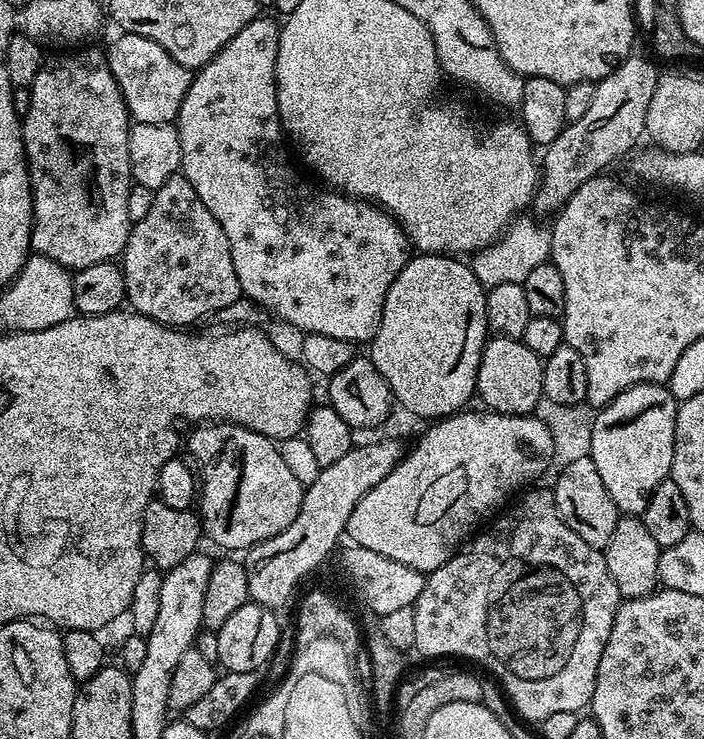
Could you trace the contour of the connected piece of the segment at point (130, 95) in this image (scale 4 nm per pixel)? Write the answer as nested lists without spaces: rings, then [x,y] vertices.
[[[125,32],[106,48],[108,65],[122,90],[128,115],[137,124],[171,124],[180,113],[182,98],[190,90],[193,73],[178,62],[158,42]]]

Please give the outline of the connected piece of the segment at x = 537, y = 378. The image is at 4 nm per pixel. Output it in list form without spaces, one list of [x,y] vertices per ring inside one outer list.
[[[493,335],[484,341],[482,358],[476,375],[476,396],[481,400],[485,409],[510,414],[511,416],[526,416],[537,411],[536,407],[542,404],[544,387],[542,374],[544,373],[544,360],[524,344],[523,339],[514,336]]]

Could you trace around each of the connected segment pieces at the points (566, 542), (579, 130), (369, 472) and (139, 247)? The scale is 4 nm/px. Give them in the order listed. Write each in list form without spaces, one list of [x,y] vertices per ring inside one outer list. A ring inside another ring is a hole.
[[[551,487],[535,488],[525,491],[507,511],[500,514],[505,516],[497,515],[491,521],[492,528],[485,527],[467,547],[457,551],[456,555],[450,557],[441,568],[427,573],[422,594],[418,594],[414,605],[415,651],[421,652],[424,656],[461,656],[464,660],[473,660],[474,663],[489,668],[500,679],[505,694],[512,699],[517,712],[515,715],[524,722],[539,722],[550,718],[550,714],[567,712],[580,714],[583,713],[583,708],[585,711],[591,705],[598,662],[602,659],[602,650],[606,650],[606,638],[610,638],[610,626],[614,626],[616,612],[622,603],[618,586],[614,586],[614,578],[610,578],[610,570],[606,566],[603,551],[590,546],[590,542],[582,542],[582,538],[578,538],[578,534],[574,534],[574,530],[570,530],[570,526],[562,522],[556,505],[556,493]]]
[[[629,55],[627,60],[612,71],[606,79],[599,81],[594,90],[594,103],[582,118],[565,124],[562,134],[554,138],[554,142],[547,145],[542,152],[542,175],[536,185],[536,194],[532,197],[531,211],[549,212],[555,214],[563,208],[571,196],[592,176],[599,176],[615,162],[619,156],[627,157],[641,143],[645,135],[644,123],[646,122],[646,109],[650,106],[650,97],[654,94],[654,86],[658,69],[644,56]]]
[[[376,440],[373,444],[357,443],[338,462],[330,462],[330,466],[320,468],[304,490],[302,506],[298,510],[298,518],[269,540],[247,549],[242,563],[246,570],[248,595],[251,603],[261,604],[263,608],[280,610],[280,607],[292,596],[292,591],[304,580],[332,551],[337,551],[336,543],[345,535],[350,514],[354,514],[354,506],[368,493],[378,486],[394,466],[398,466],[404,458],[405,445],[396,440]]]
[[[182,174],[166,178],[163,186],[155,189],[154,202],[150,202],[146,218],[133,223],[128,244],[122,253],[122,267],[127,303],[159,324],[192,326],[203,316],[215,317],[218,310],[230,306],[242,296],[238,274],[234,274],[234,258],[230,258],[230,242],[226,242],[226,234],[222,226],[218,226],[218,218],[206,210],[202,198],[198,198],[194,186],[190,186]]]

